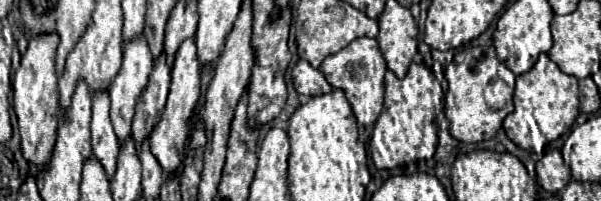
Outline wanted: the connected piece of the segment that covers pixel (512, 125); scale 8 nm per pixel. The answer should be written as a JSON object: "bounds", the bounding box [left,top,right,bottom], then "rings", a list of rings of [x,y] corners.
{"bounds":[503,54,579,153],"rings":[[[541,54],[529,72],[517,76],[513,102],[514,110],[503,122],[507,136],[523,150],[543,153],[549,142],[557,140],[575,122],[579,114],[579,82],[575,76],[561,72],[547,54]]]}

